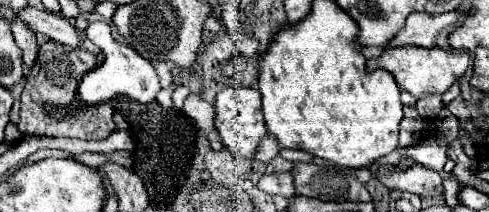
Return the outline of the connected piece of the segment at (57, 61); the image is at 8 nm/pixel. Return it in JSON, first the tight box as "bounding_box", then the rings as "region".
{"bounding_box":[17,40,115,140],"region":[[[53,40],[45,42],[39,48],[39,56],[27,74],[27,84],[21,96],[21,120],[17,124],[19,132],[29,136],[69,136],[81,140],[107,138],[115,130],[111,104],[95,104],[85,108],[77,104],[77,86],[81,78],[95,68],[95,64],[97,58],[81,48],[71,48]]]}

